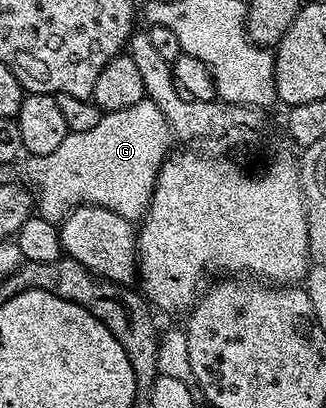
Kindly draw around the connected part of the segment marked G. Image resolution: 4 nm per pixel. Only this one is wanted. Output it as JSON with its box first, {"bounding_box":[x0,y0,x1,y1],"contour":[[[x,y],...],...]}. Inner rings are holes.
{"bounding_box":[22,97,173,225],"contour":[[[145,97],[136,107],[106,112],[94,129],[88,129],[85,133],[69,133],[65,141],[61,141],[61,145],[53,149],[53,153],[30,156],[23,167],[22,178],[33,192],[37,214],[50,223],[58,225],[74,207],[87,205],[104,207],[121,217],[139,221],[146,216],[151,206],[155,182],[161,165],[169,154],[167,146],[170,143],[173,143],[171,126],[165,121],[155,102]]]}

